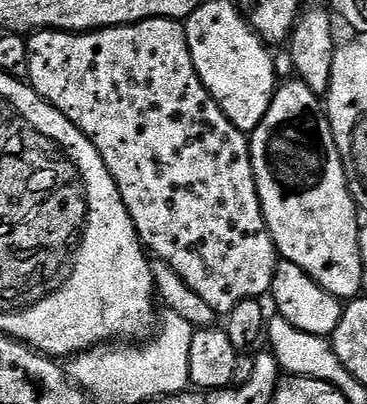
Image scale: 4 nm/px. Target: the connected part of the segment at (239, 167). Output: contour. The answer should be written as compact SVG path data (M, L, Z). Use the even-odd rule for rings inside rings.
M152 17L149 21L136 21L133 25L113 25L110 29L97 29L86 33L65 33L58 29L41 29L27 38L28 43L28 75L36 94L44 101L50 102L66 119L70 119L94 143L94 147L102 155L118 191L128 208L130 219L140 237L140 243L155 260L164 261L174 267L177 277L181 277L217 315L227 315L243 300L263 298L269 292L275 267L278 262L276 244L264 222L264 212L260 206L258 187L254 179L252 166L252 146L249 134L243 133L214 103L210 91L202 83L198 71L194 67L194 59L190 55L188 36L184 25L171 17Z

